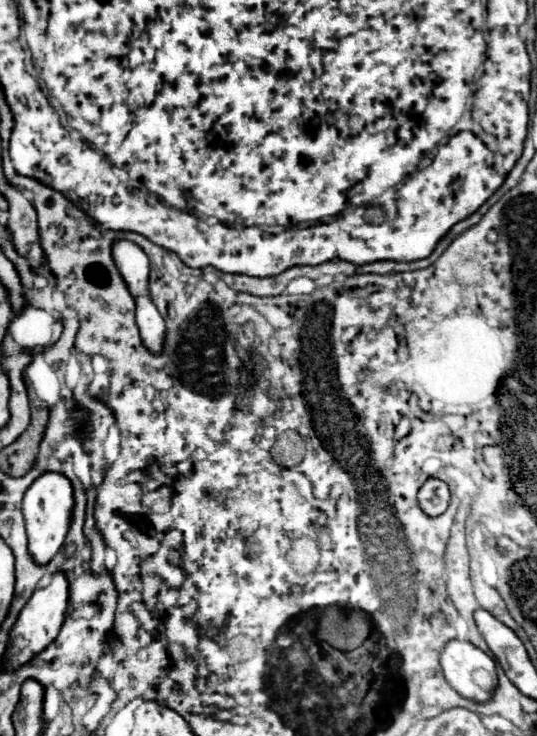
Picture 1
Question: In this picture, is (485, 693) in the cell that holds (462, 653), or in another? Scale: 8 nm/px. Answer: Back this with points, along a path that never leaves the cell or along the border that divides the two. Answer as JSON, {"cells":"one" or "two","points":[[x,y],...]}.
{"cells":"one","points":[[471,686]]}

